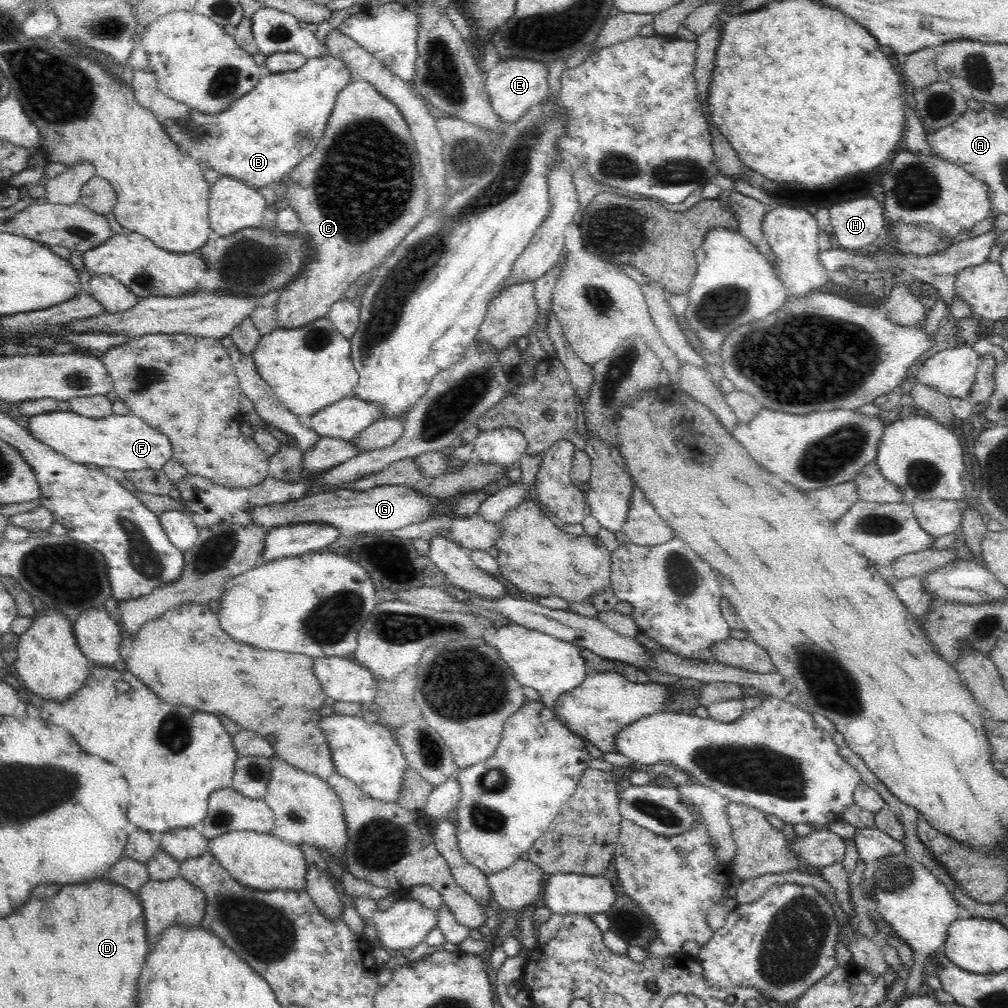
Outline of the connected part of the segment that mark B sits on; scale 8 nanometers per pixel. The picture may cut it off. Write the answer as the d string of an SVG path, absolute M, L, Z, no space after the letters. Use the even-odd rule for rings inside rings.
M330 54L309 59L294 71L264 73L248 94L226 110L216 114L194 110L185 121L168 119L163 127L180 152L197 160L203 169L212 168L255 189L284 184L289 172L323 137L338 93L357 78L349 70Z

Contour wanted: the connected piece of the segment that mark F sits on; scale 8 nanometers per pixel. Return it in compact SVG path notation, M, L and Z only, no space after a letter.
M50 412L32 416L28 433L44 445L72 462L96 467L112 467L125 472L152 469L163 470L164 464L173 459L172 443L158 429L133 415L108 418L85 418L74 412Z

